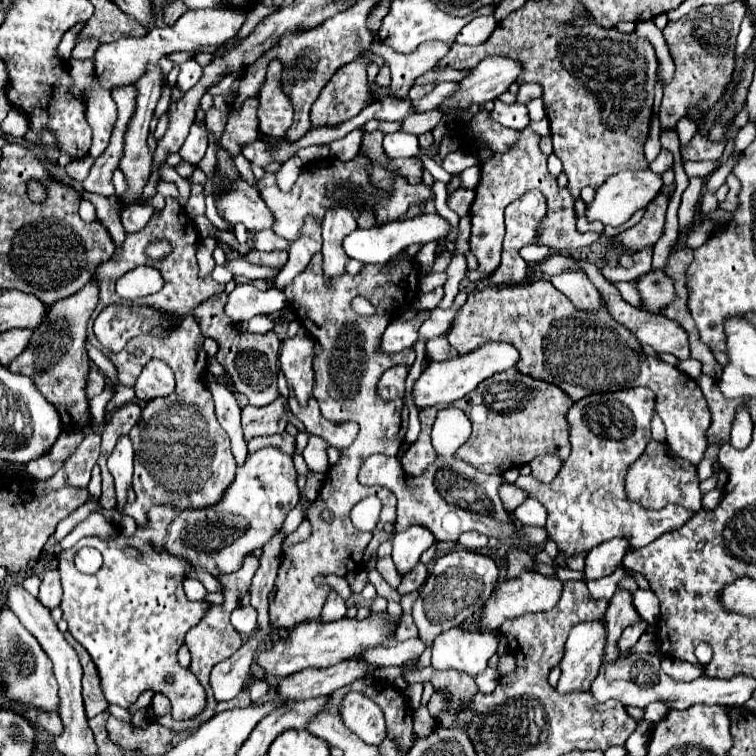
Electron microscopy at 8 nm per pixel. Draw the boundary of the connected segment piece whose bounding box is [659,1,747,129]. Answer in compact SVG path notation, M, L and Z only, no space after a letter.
M745 1L705 5L703 9L697 9L695 13L689 13L679 21L667 23L663 35L669 43L669 51L675 61L675 77L665 85L663 101L659 107L659 121L665 129L673 129L681 117L687 117L687 109L691 105L707 101L707 105L701 107L703 113L707 113L709 107L721 99L721 93L733 73L733 49L745 9Z

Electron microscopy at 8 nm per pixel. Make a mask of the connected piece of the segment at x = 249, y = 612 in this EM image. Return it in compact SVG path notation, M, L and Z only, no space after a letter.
M239 605L230 617L231 623L241 635L251 635L257 627L257 609L253 605Z

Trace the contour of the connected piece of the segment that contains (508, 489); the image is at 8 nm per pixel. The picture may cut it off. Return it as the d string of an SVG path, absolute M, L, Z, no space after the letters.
M503 485L501 489L501 495L503 495L503 505L507 505L507 509L517 509L525 499L529 499L529 493L523 491L523 489L515 489L515 485Z

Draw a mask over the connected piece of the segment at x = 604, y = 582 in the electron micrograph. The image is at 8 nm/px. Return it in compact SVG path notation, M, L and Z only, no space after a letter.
M619 565L611 575L603 577L603 579L597 579L597 581L589 581L586 585L589 587L589 593L591 593L593 599L609 601L613 597L613 593L615 593L619 581L625 579L625 577L631 577L631 575L629 575L629 571L623 565Z

